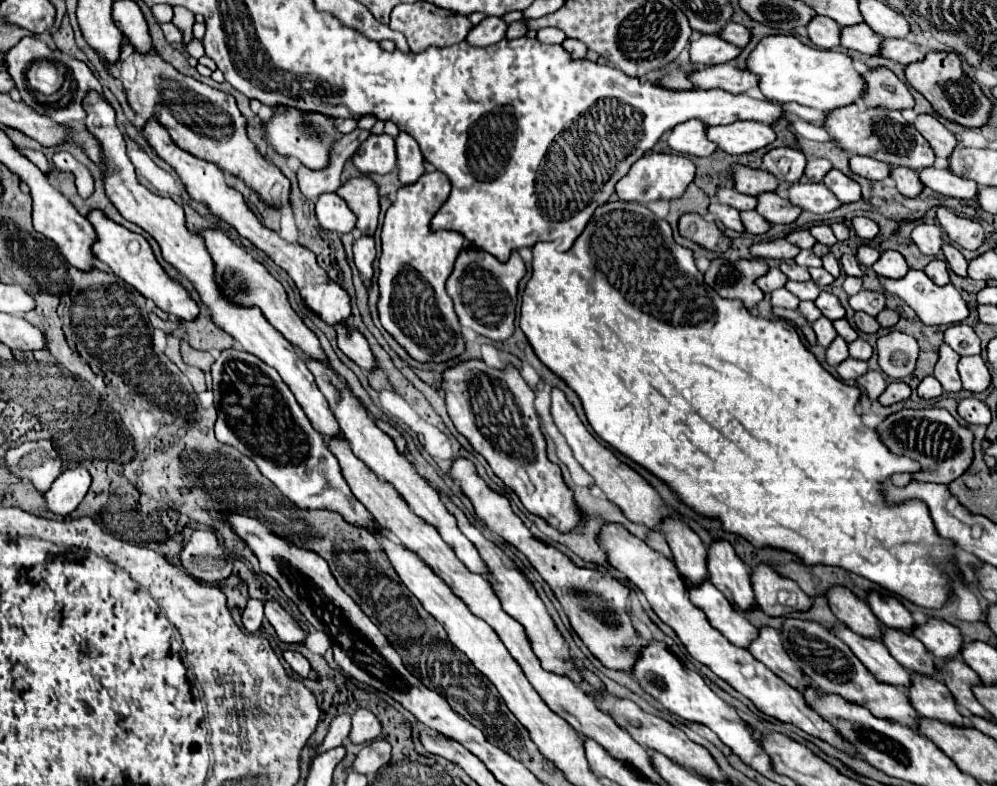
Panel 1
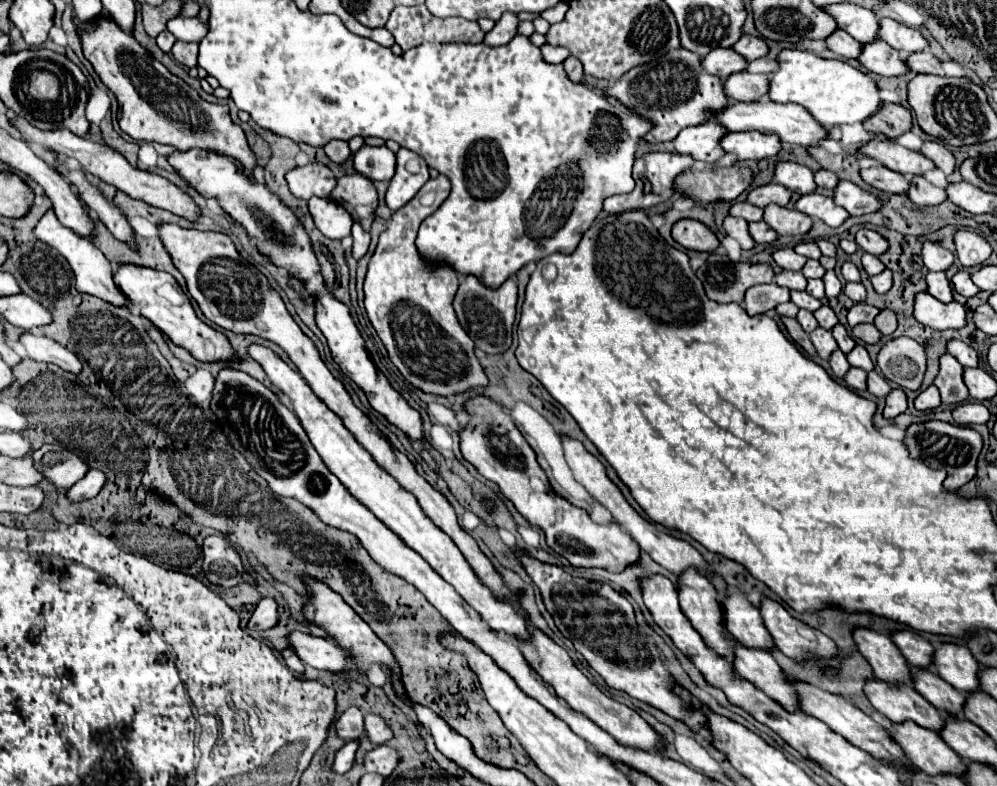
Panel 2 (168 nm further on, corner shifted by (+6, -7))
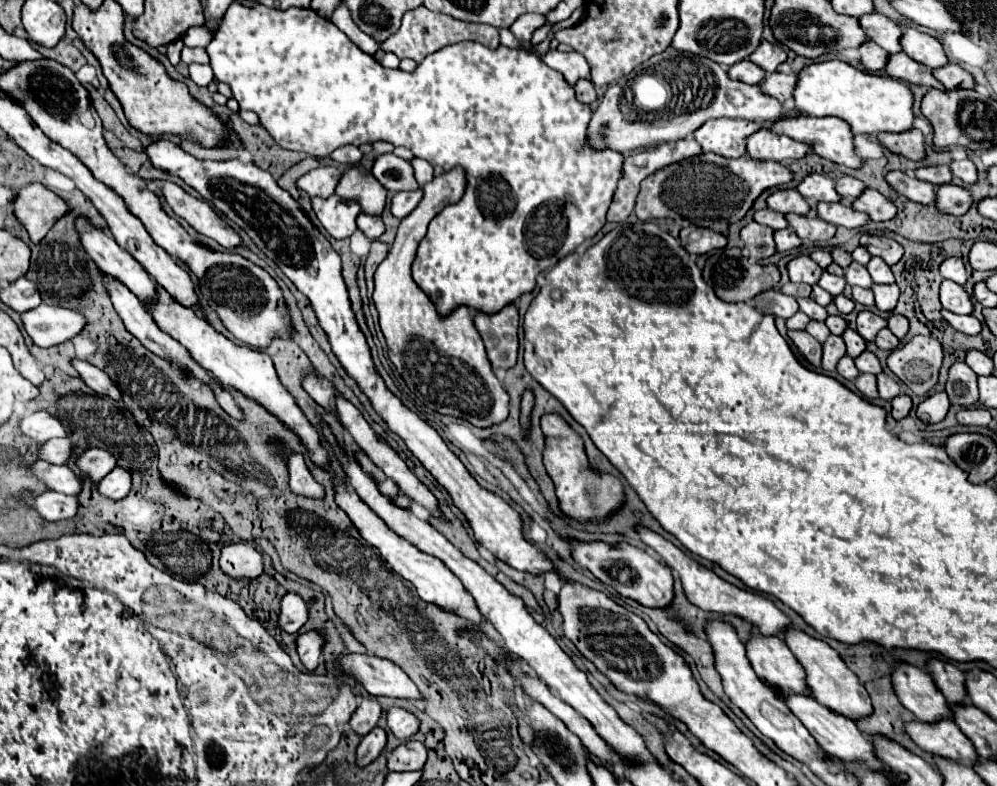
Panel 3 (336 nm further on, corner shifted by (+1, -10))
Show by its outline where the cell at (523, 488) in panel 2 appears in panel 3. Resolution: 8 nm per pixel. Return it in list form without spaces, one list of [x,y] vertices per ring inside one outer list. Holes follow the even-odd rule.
[[[571,541],[569,545],[573,549],[573,559],[581,567],[587,567],[601,583],[613,585],[613,589],[621,597],[629,597],[629,599],[637,601],[639,605],[653,607],[653,609],[669,609],[673,605],[675,589],[673,589],[671,569],[659,565],[645,551],[641,551],[641,549],[637,549],[629,543],[619,543],[619,545],[611,547],[611,545],[605,545],[605,543]]]

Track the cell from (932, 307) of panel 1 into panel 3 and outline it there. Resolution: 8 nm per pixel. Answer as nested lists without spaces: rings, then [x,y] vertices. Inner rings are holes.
[[[945,309],[941,311],[941,315],[947,319],[947,323],[953,329],[957,329],[961,333],[967,333],[967,335],[979,335],[981,333],[981,323],[973,315],[955,315],[955,313],[945,311]]]

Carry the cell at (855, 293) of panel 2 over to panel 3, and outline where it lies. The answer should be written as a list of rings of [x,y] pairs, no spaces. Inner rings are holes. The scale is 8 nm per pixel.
[[[853,287],[853,301],[863,307],[871,307],[873,305],[873,291],[863,289],[863,287]]]

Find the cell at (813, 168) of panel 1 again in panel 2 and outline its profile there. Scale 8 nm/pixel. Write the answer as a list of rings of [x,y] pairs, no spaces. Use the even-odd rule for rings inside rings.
[[[816,170],[814,172],[814,182],[818,186],[816,190],[818,193],[833,197],[832,188],[838,184],[838,176],[834,172],[830,172],[830,170]]]

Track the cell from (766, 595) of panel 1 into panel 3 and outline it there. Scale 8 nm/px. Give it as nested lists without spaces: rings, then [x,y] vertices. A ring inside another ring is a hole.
[[[799,629],[785,631],[783,639],[785,639],[787,647],[791,649],[791,653],[797,657],[797,661],[807,671],[807,683],[813,691],[813,697],[823,707],[831,707],[831,711],[835,711],[837,715],[843,715],[851,721],[859,721],[859,719],[869,717],[873,713],[871,699],[869,699],[865,687],[859,683],[857,675],[853,671],[849,671],[849,667],[843,663],[843,659],[837,655],[835,649],[831,649],[825,641],[813,639],[813,637],[809,637],[807,633],[803,633]]]

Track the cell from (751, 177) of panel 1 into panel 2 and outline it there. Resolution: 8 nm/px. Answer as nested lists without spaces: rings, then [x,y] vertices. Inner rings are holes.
[[[774,182],[758,186],[748,194],[748,202],[754,204],[754,206],[760,206],[760,208],[764,208],[764,206],[768,206],[772,202],[778,204],[778,206],[786,206],[788,200],[790,200],[788,188],[784,188],[780,184],[774,184]]]

